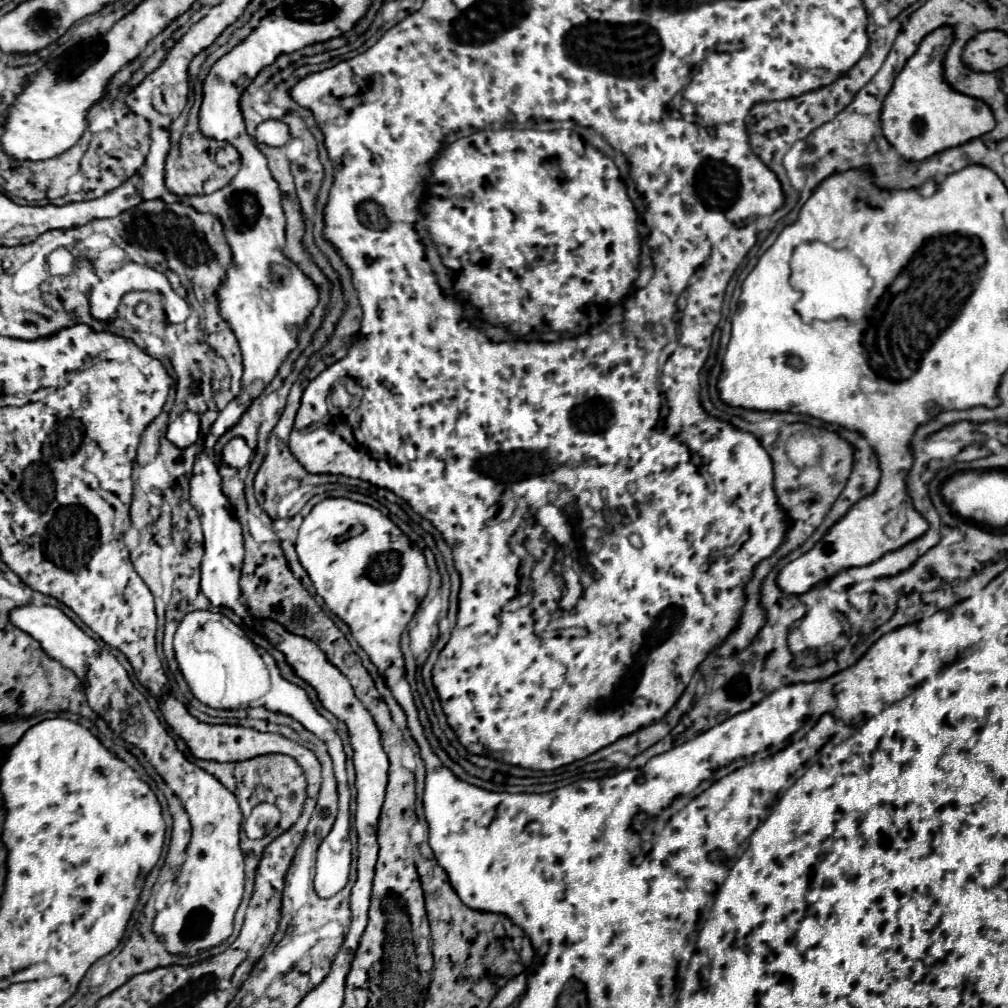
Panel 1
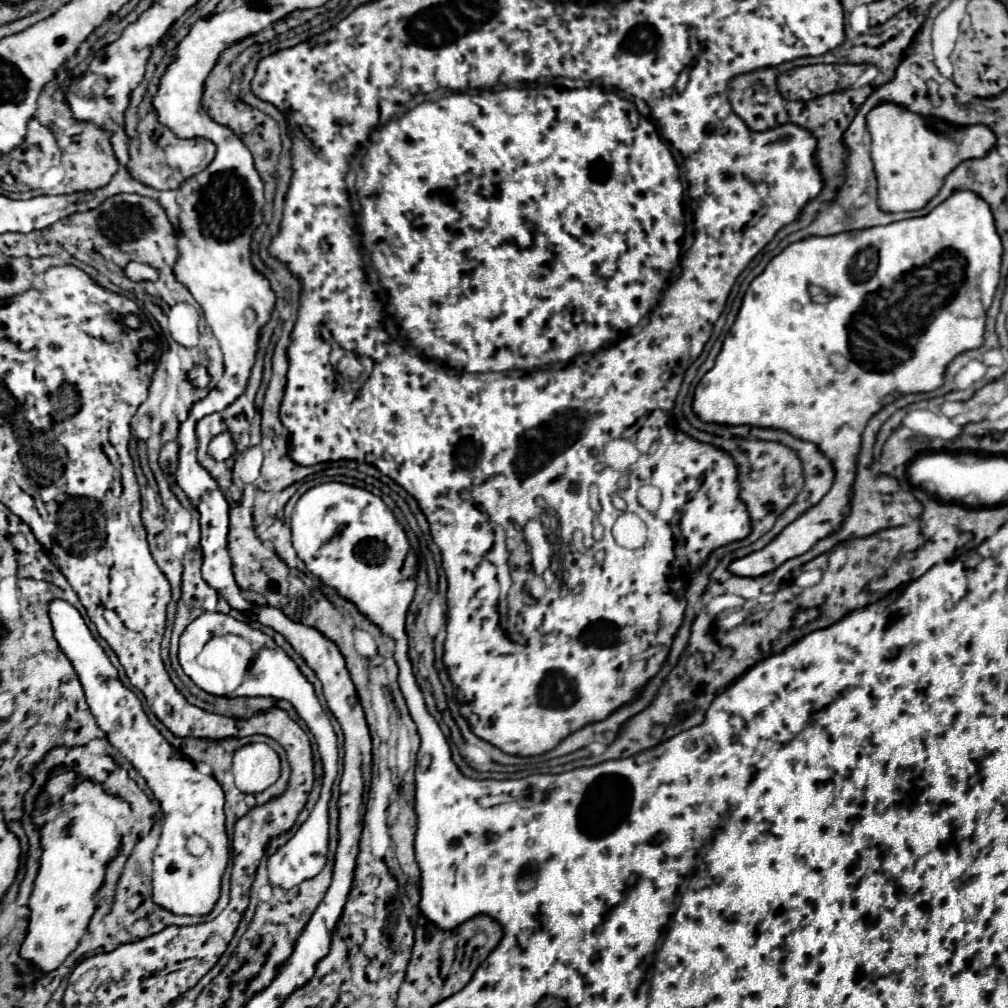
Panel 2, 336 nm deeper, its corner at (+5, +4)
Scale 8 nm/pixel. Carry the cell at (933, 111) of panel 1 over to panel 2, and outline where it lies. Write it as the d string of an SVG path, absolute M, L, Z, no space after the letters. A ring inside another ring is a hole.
M877 105L867 115L867 129L873 139L871 159L879 181L877 205L885 213L923 209L961 161L985 157L997 141L993 131L985 125L947 125L935 119L915 117L915 113L899 109L899 105Z

